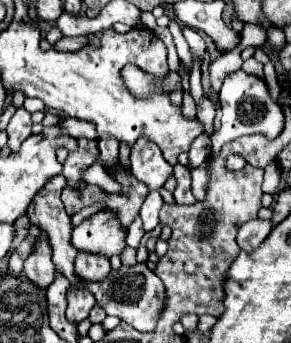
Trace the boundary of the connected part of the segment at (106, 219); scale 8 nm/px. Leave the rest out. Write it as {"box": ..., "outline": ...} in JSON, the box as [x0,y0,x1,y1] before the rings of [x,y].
{"box":[71,211,125,257],"outline":[[[99,211],[73,229],[71,243],[77,251],[113,257],[125,249],[125,233],[113,211]]]}

